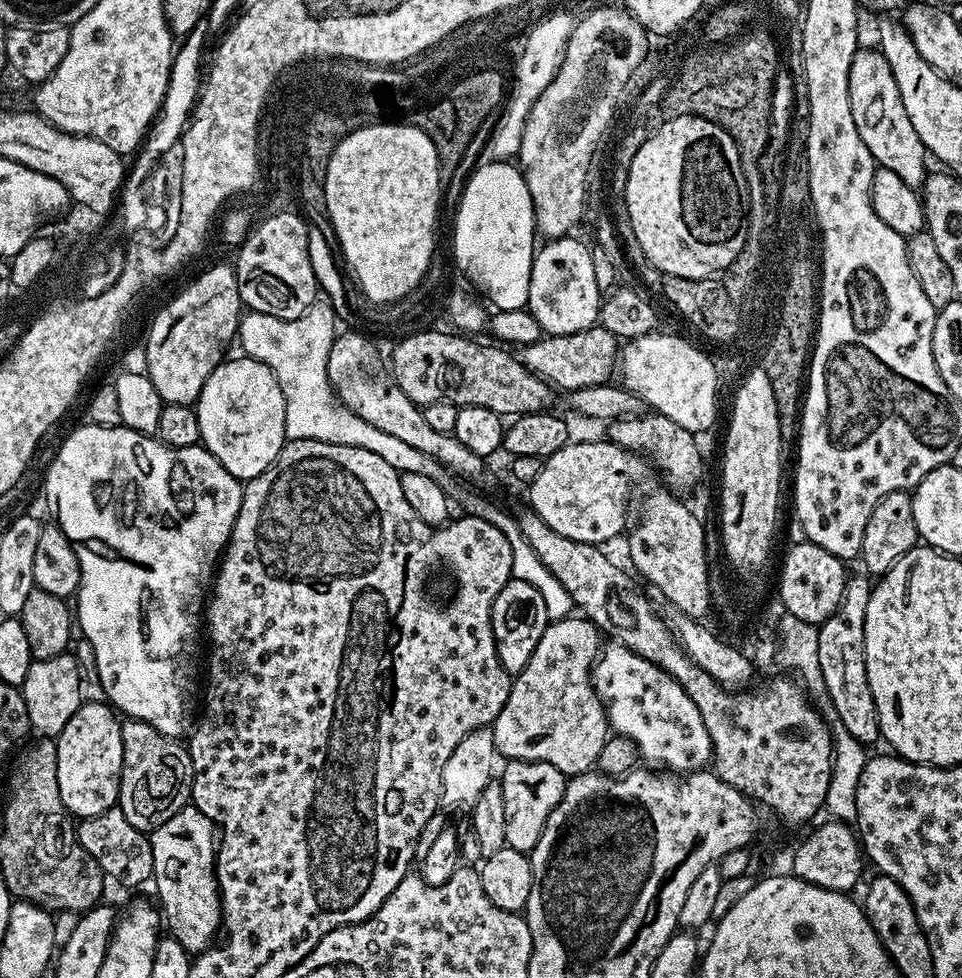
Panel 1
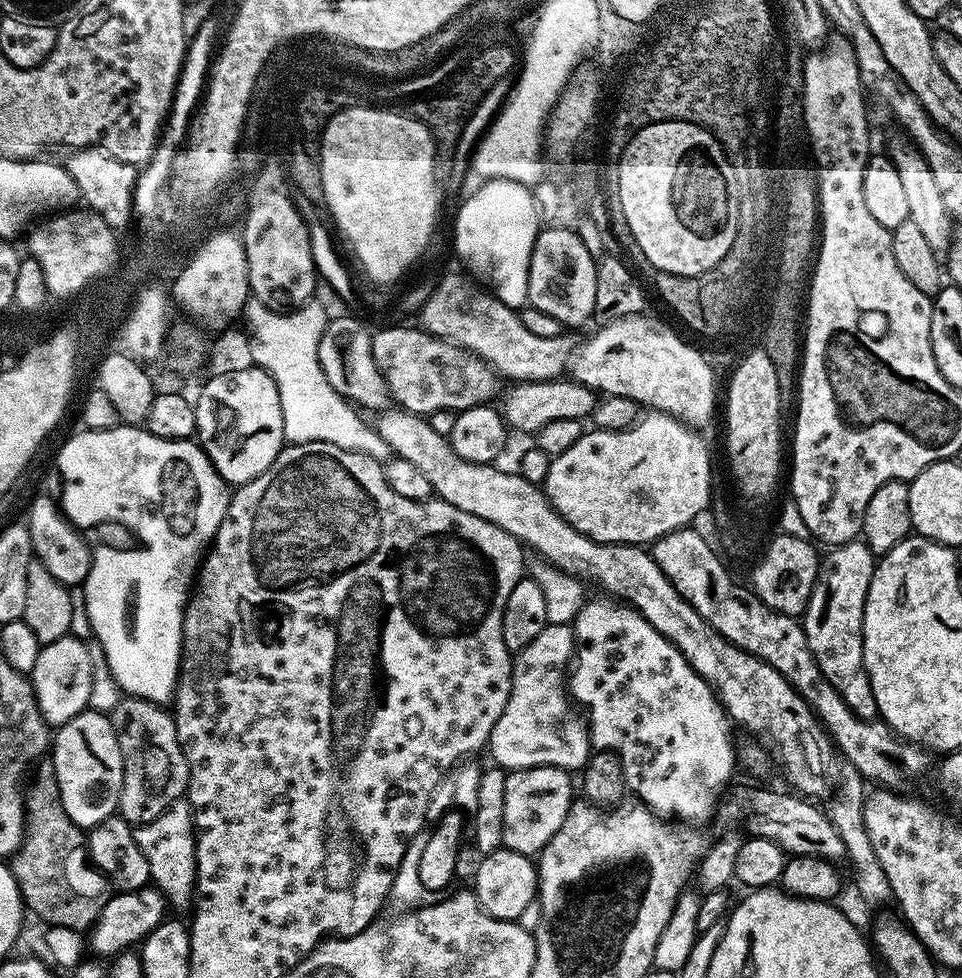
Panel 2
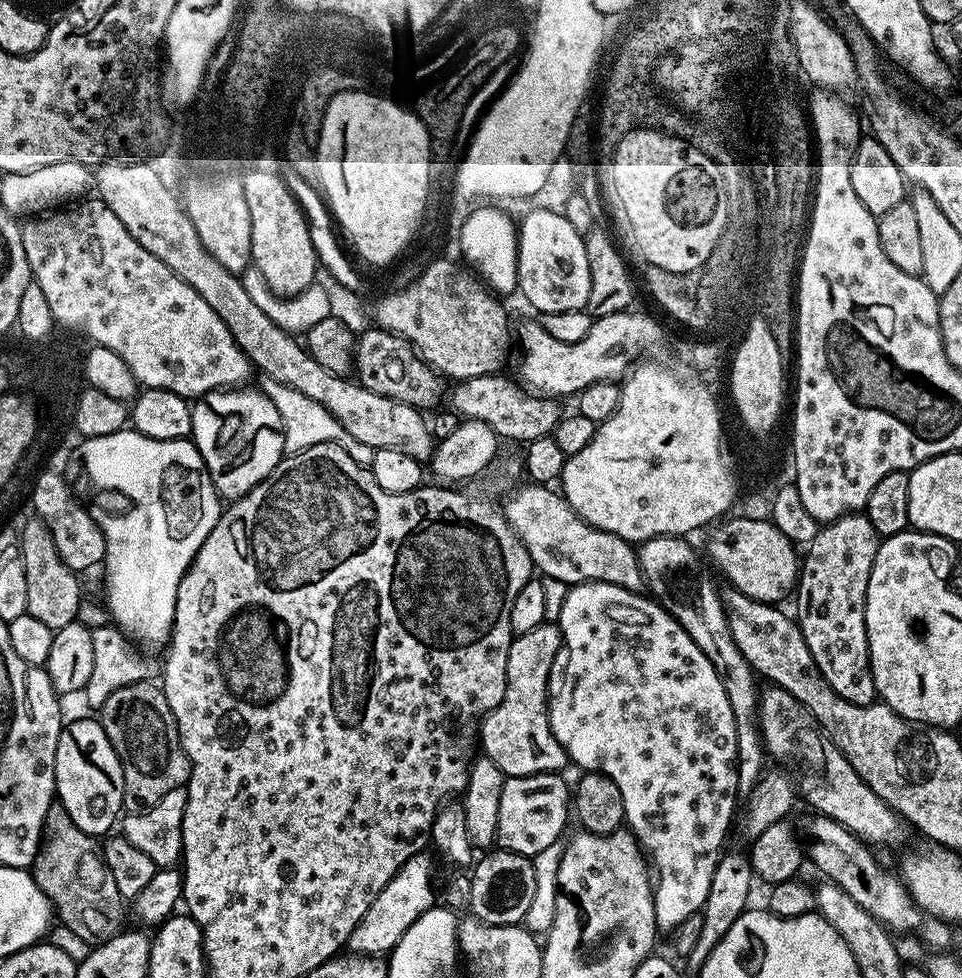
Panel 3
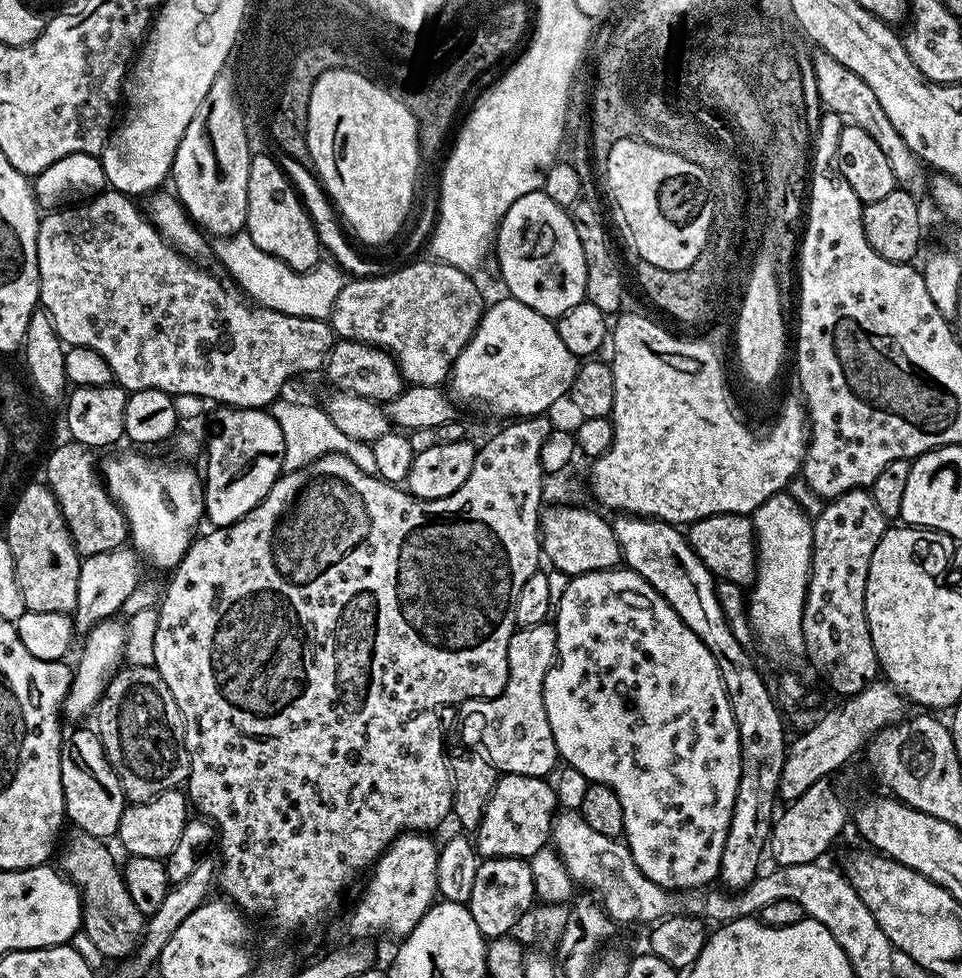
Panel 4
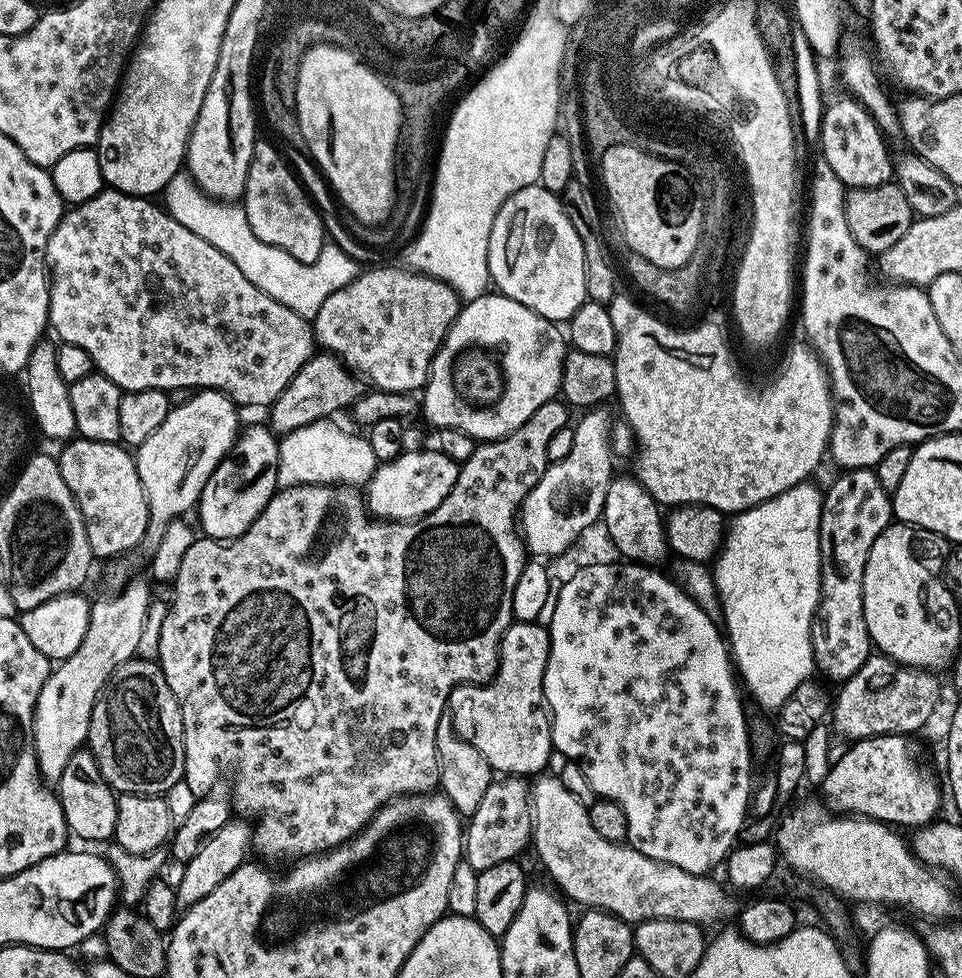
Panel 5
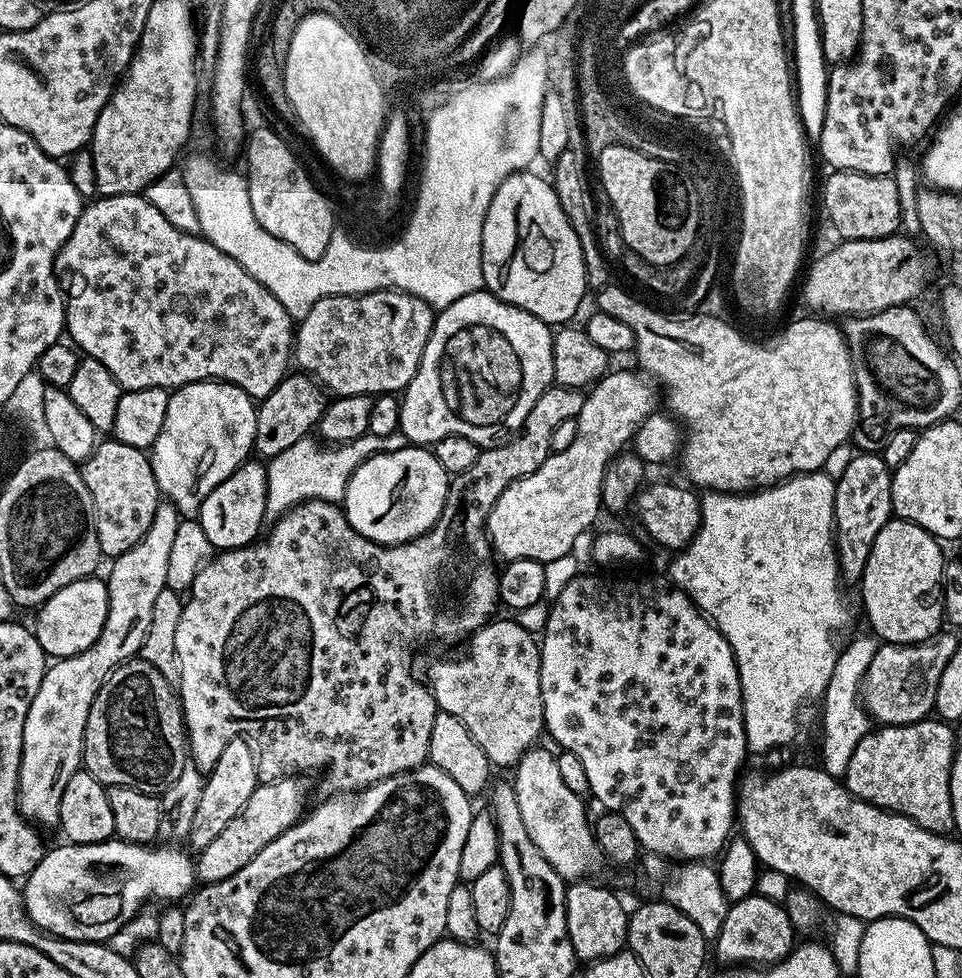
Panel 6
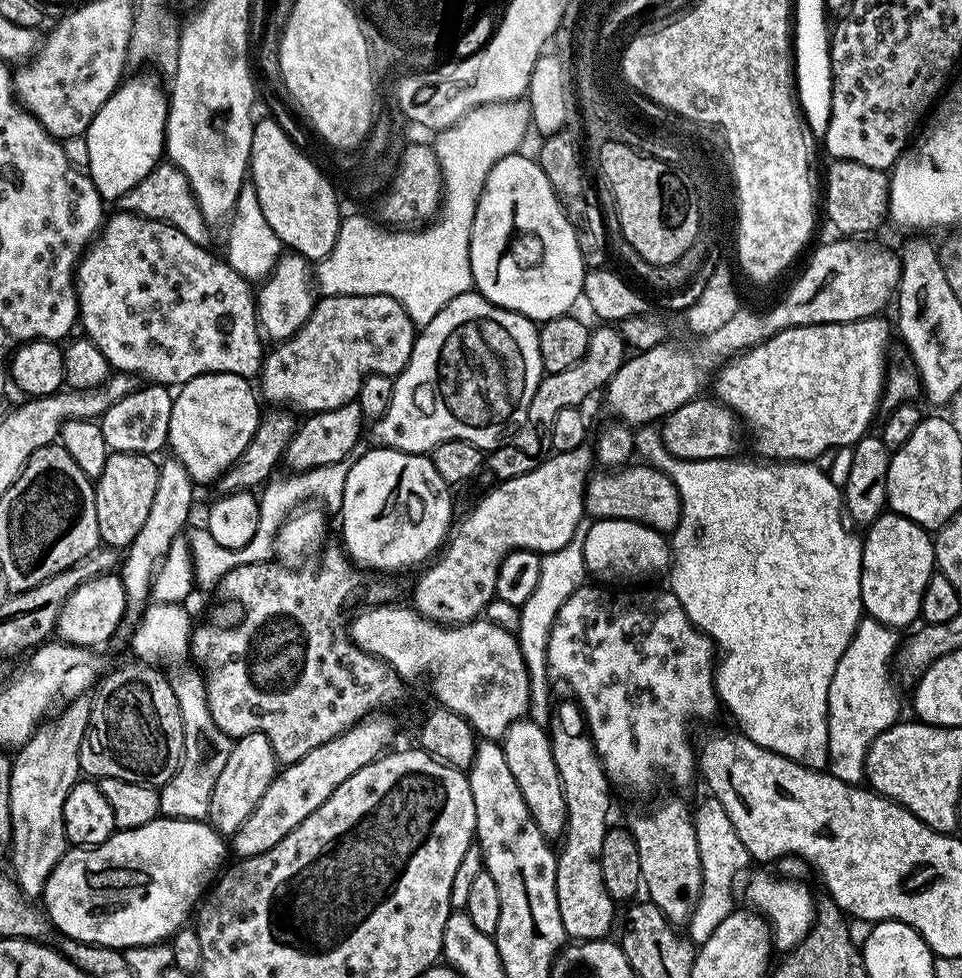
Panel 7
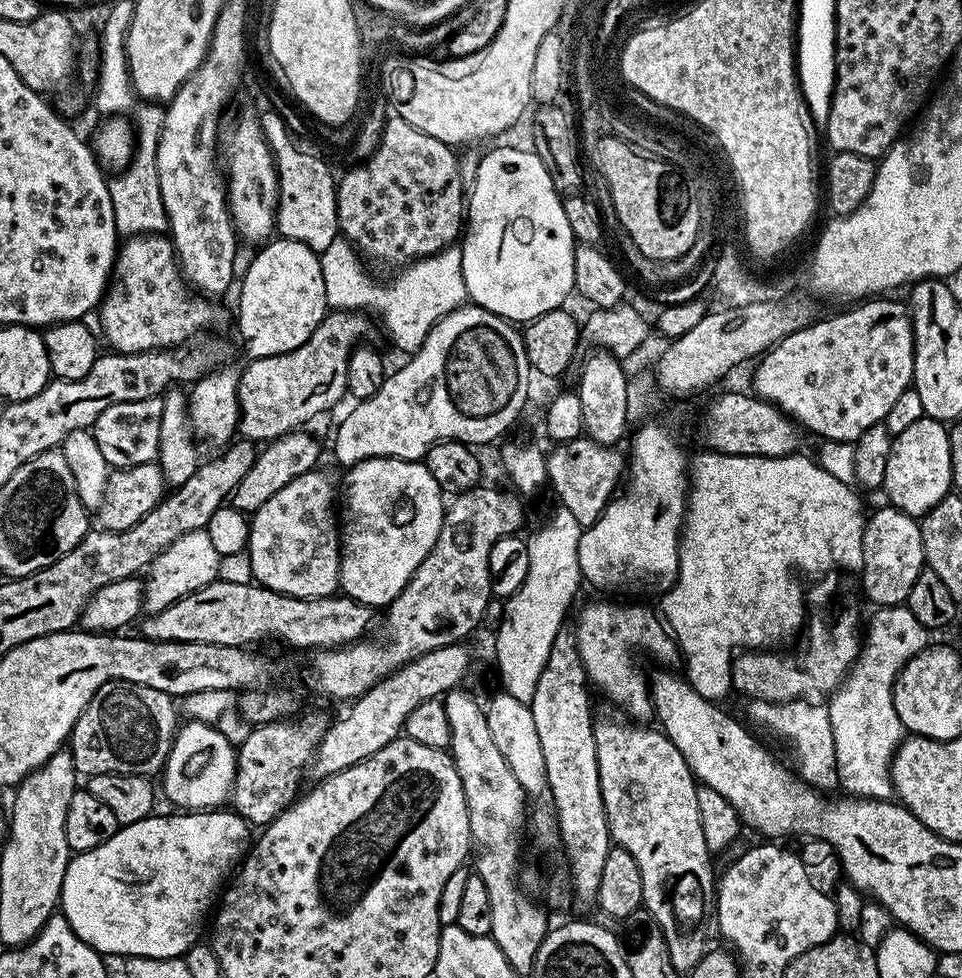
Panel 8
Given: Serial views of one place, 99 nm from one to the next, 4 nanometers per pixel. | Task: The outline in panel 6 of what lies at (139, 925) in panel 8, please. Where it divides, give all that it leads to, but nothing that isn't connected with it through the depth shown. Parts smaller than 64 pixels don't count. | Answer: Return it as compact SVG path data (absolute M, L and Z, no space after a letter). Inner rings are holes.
M119 838L103 840L101 844L73 844L71 842L60 842L57 848L49 847L45 851L43 858L40 859L40 867L38 869L38 877L40 876L40 920L38 916L38 924L43 931L51 932L53 936L60 936L63 940L99 940L107 942L112 934L119 930L124 923L128 923L136 916L136 913L149 903L156 895L157 901L168 900L164 902L180 902L185 899L193 891L192 884L197 883L196 865L193 857L183 847L172 846L176 848L156 848L157 846L149 846L146 844L131 844Z

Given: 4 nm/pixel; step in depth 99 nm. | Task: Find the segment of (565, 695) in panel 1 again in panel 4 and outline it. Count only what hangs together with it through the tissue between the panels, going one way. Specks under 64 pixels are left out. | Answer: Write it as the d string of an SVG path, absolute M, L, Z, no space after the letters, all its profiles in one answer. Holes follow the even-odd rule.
M551 623L517 627L510 638L508 681L502 694L489 700L465 700L459 705L460 740L464 746L479 749L501 773L547 777L548 771L558 764L558 753L552 746L532 747L535 744L547 745L552 739L550 718L546 718L544 705L544 683L546 674L555 663L556 630ZM500 744L517 744L520 748L500 748Z

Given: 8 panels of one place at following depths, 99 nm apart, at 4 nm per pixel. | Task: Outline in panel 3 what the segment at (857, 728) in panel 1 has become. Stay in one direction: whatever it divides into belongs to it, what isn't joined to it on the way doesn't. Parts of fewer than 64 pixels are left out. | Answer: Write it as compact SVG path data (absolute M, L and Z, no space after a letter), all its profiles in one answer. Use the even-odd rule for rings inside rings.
M851 512L849 516L838 518L834 522L823 525L817 536L806 545L802 556L798 591L794 600L800 611L798 623L802 630L802 638L806 638L806 646L810 646L810 654L814 654L814 662L818 670L834 686L834 690L846 702L854 702L854 706L866 706L877 703L876 687L872 677L872 667L868 657L868 635L866 634L866 586L870 582L870 570L874 566L874 558L880 549L882 537L876 533L870 518L860 512Z

